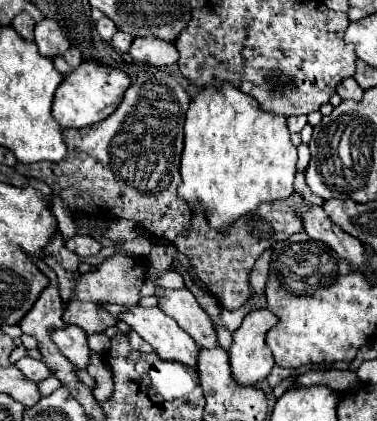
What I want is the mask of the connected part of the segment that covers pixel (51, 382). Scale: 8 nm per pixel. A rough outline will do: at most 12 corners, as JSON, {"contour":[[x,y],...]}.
{"contour":[[55,376],[38,383],[42,396],[49,396],[61,387]]}

